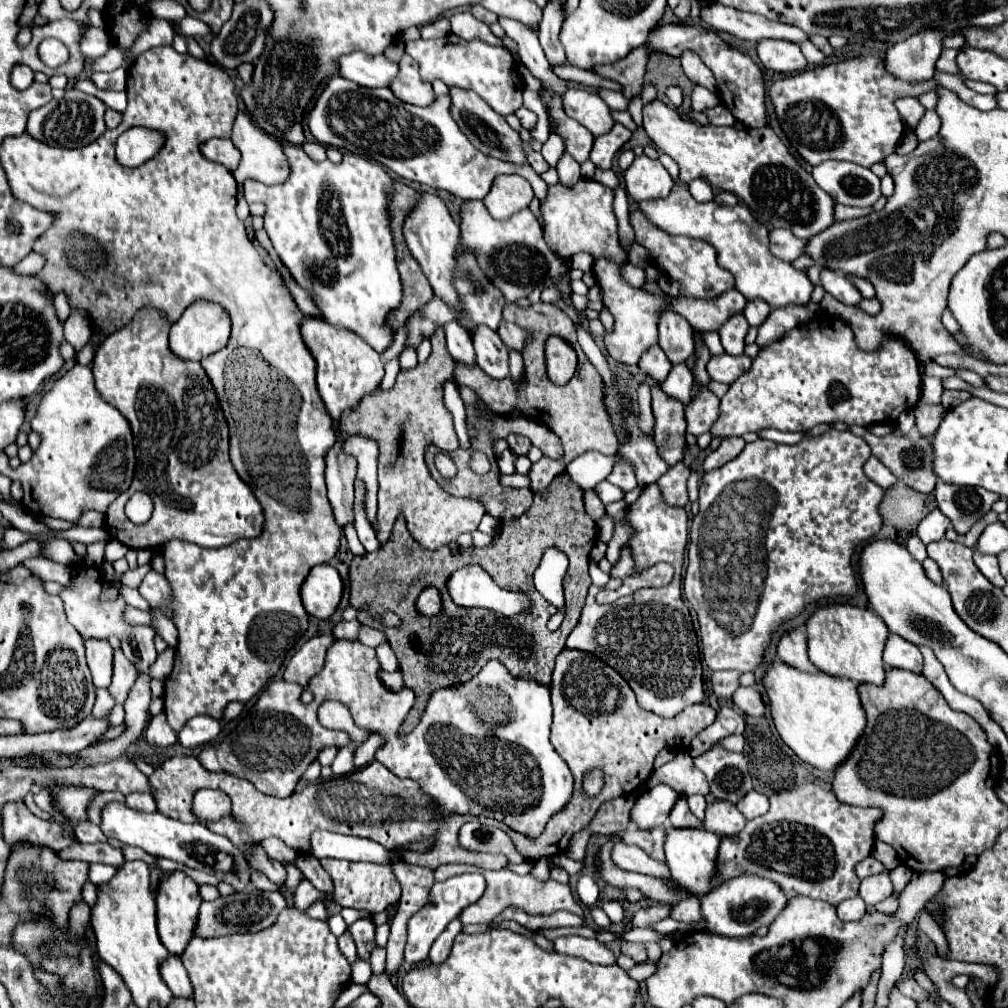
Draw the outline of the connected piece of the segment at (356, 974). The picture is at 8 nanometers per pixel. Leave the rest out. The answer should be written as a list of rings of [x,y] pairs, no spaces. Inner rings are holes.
[[[358,959],[354,965],[352,965],[352,981],[358,983],[358,985],[366,985],[368,979],[372,975],[372,969],[370,969],[370,963]]]

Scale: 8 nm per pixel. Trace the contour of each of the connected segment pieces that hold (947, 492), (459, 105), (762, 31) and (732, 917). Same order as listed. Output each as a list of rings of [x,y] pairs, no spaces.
[[[944,481],[936,483],[934,497],[938,509],[952,521],[952,527],[958,535],[964,535],[982,515],[986,515],[994,501],[998,501],[998,493],[992,493],[982,487],[966,487],[966,485],[948,485]]]
[[[448,87],[450,91],[450,113],[452,113],[452,119],[458,123],[460,131],[470,137],[470,143],[486,153],[488,157],[494,157],[494,159],[502,159],[502,161],[512,161],[512,163],[526,163],[526,155],[522,155],[522,139],[520,135],[504,121],[502,115],[498,115],[482,97],[478,97],[474,91],[468,91],[468,89],[452,89]]]
[[[706,1],[700,9],[700,19],[712,27],[726,31],[738,39],[746,41],[760,41],[760,39],[786,39],[794,43],[806,41],[806,33],[794,25],[774,23],[762,15],[738,11],[734,7],[726,7],[722,3]]]
[[[744,873],[724,881],[720,887],[702,897],[702,925],[724,937],[748,937],[760,927],[768,927],[782,913],[786,903],[788,899],[780,885],[766,877]]]

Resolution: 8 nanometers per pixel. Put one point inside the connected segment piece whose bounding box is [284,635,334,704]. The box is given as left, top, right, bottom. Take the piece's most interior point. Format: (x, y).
(310, 659)

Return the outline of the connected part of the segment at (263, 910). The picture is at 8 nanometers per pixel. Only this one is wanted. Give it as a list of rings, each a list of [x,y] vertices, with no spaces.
[[[248,887],[240,893],[232,893],[228,897],[220,897],[212,903],[202,903],[198,917],[198,937],[220,937],[230,933],[250,933],[262,931],[276,923],[280,911],[286,907],[286,899],[278,891],[260,891],[256,887]]]

